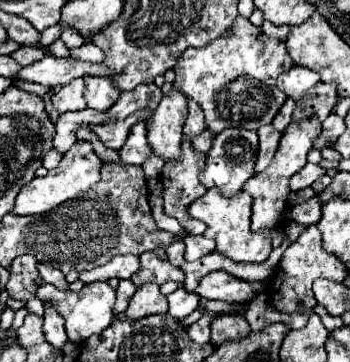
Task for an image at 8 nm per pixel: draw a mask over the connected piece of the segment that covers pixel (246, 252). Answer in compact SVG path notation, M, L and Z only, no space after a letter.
M208 189L198 201L192 201L188 207L188 213L194 219L200 219L206 223L206 237L216 239L216 249L230 257L232 261L242 261L242 263L262 263L272 251L272 241L268 235L262 233L252 233L250 231L250 213L252 213L252 203L254 199L246 191L238 191L234 197L222 197L218 189Z

